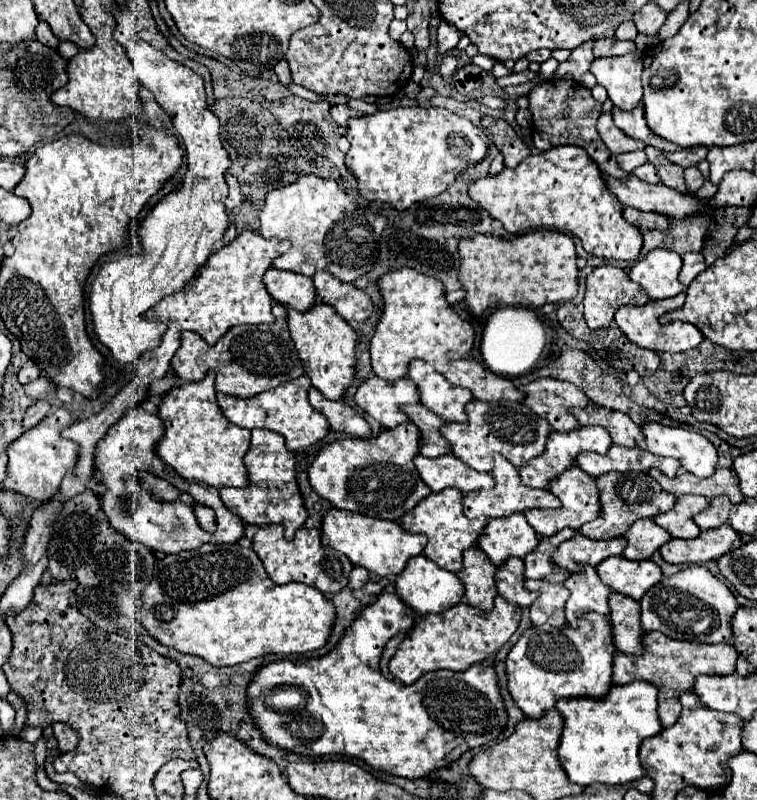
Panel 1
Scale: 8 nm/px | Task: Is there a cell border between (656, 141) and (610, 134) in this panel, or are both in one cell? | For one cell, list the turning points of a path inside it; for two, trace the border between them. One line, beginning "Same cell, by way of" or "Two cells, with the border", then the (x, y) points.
Two cells, with the border (612, 113), (615, 125), (623, 133), (626, 133), (633, 139), (643, 141), (646, 146)

